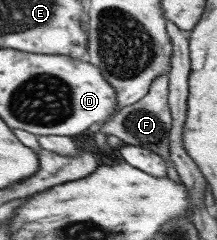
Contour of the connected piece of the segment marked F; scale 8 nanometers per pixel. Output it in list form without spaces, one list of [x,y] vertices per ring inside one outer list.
[[[169,74],[157,76],[150,85],[148,92],[143,99],[125,107],[115,113],[111,119],[107,120],[99,129],[99,132],[105,135],[113,134],[126,144],[136,146],[145,146],[154,152],[157,152],[169,165],[170,158],[170,134],[172,128],[172,113],[168,103],[169,97]]]

